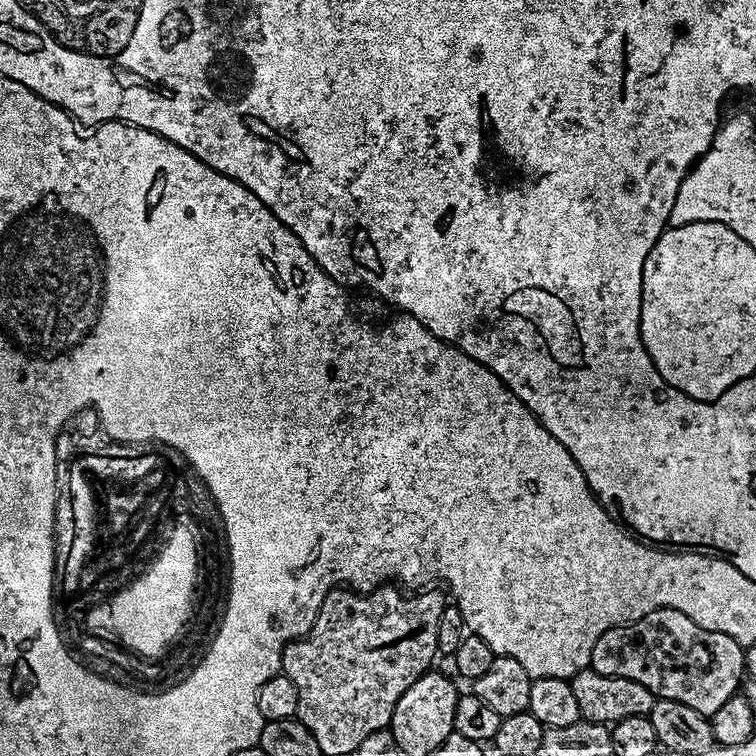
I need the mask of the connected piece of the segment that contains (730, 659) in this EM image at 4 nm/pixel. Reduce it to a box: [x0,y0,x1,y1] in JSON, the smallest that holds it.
[590,608,746,718]

